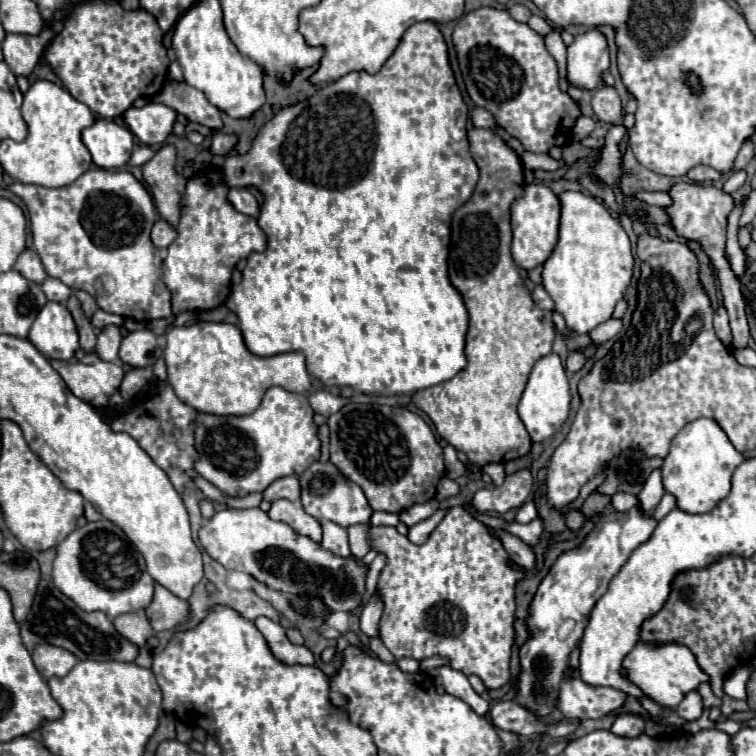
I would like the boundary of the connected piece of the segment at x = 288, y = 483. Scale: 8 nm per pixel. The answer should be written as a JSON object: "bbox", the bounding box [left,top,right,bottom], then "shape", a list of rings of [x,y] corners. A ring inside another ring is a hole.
{"bbox":[263,476,301,502],"shape":[[[285,476],[275,480],[265,492],[263,498],[269,502],[275,502],[279,498],[287,498],[291,502],[295,502],[301,494],[301,486],[299,486],[299,476]]]}

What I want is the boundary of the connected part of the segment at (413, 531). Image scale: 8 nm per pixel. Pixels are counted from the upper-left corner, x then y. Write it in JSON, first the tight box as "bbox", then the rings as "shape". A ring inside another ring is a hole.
{"bbox":[407,510,447,544],"shape":[[[437,510],[429,520],[423,520],[412,527],[409,527],[407,537],[414,544],[424,544],[427,541],[429,534],[431,534],[437,527],[437,524],[443,520],[445,514],[447,514],[447,510]]]}

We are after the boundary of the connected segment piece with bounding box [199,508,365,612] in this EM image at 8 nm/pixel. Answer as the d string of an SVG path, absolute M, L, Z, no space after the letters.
M225 508L215 512L213 518L201 526L199 542L207 554L223 566L247 572L269 588L291 596L319 594L333 612L357 608L365 592L365 570L357 560L329 554L313 540L293 534L291 526L271 520L261 508Z

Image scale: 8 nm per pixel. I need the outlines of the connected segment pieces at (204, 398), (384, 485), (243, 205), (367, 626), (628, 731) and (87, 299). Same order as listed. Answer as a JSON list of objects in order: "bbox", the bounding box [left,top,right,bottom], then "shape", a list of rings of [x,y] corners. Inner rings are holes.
[{"bbox":[163,322,311,416],"shape":[[[203,322],[195,326],[173,326],[167,332],[167,346],[163,352],[167,364],[167,382],[175,390],[177,398],[187,406],[195,408],[197,412],[207,414],[233,414],[243,416],[257,410],[263,394],[271,386],[283,386],[289,392],[307,392],[311,388],[309,374],[305,370],[305,356],[301,352],[287,352],[269,358],[255,356],[247,350],[241,330],[235,324],[221,324],[221,322]]]},{"bbox":[327,402,445,512],"shape":[[[349,402],[337,414],[331,414],[327,420],[331,430],[331,462],[339,472],[361,486],[373,510],[401,512],[417,502],[427,502],[435,498],[439,480],[445,476],[443,450],[437,444],[437,438],[429,424],[415,412],[405,408],[391,408],[371,402]]]},{"bbox":[227,188,259,218],"shape":[[[231,188],[227,198],[239,212],[243,212],[247,216],[253,216],[253,218],[259,216],[259,202],[247,188]]]},{"bbox":[361,592,383,638],"shape":[[[379,592],[373,594],[373,598],[369,600],[369,604],[365,606],[365,610],[361,612],[361,630],[367,638],[375,638],[377,636],[377,630],[379,630],[379,618],[381,618],[381,610],[383,610],[383,604],[381,604],[381,598],[379,598]]]},{"bbox":[611,714,643,738],"shape":[[[621,714],[615,724],[611,726],[611,732],[613,734],[619,734],[619,736],[627,736],[627,738],[635,738],[637,734],[643,732],[643,720],[635,714]]]},{"bbox":[75,292,97,318],"shape":[[[75,292],[75,296],[79,298],[79,302],[81,302],[81,308],[83,308],[83,312],[85,312],[85,316],[87,318],[91,318],[93,314],[95,314],[95,310],[97,310],[97,304],[95,304],[95,300],[89,296],[89,294],[85,294],[85,292]]]}]

